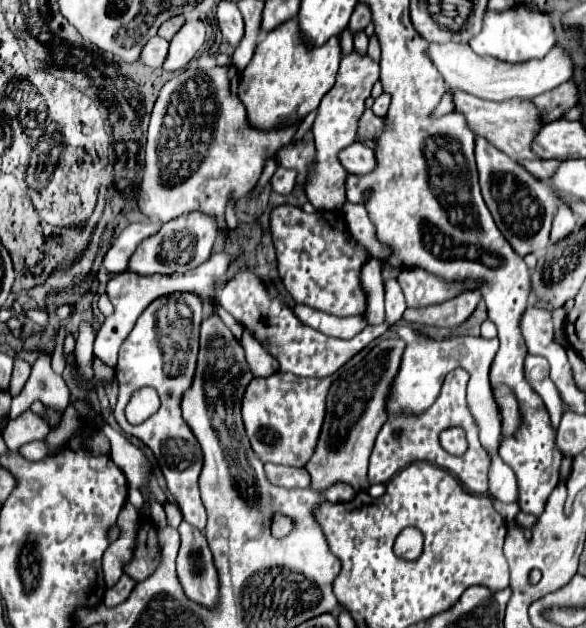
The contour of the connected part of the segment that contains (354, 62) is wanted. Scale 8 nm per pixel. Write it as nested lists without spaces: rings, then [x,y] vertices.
[[[344,57],[340,61],[340,71],[336,75],[336,83],[326,93],[318,107],[318,117],[314,121],[314,141],[318,149],[318,161],[316,161],[316,173],[312,173],[308,185],[306,185],[306,197],[318,211],[340,211],[346,201],[346,177],[348,171],[342,167],[338,153],[348,147],[352,141],[356,141],[356,129],[358,129],[358,117],[364,111],[364,101],[370,97],[372,85],[380,77],[380,63],[376,63],[370,57]]]

